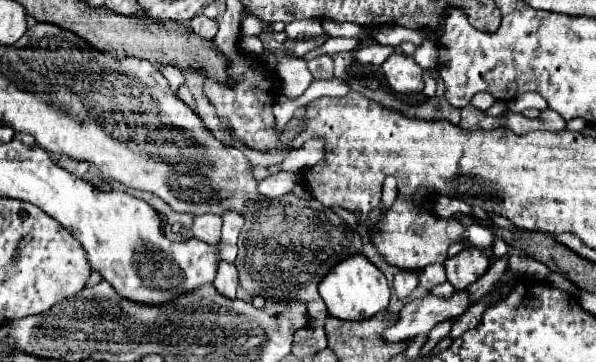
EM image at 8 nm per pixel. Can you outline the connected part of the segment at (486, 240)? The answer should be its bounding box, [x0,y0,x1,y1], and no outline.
[466,223,492,247]

